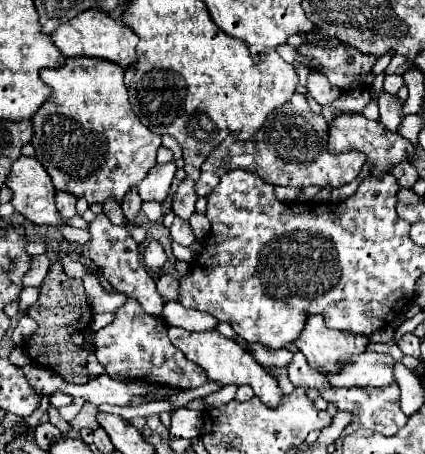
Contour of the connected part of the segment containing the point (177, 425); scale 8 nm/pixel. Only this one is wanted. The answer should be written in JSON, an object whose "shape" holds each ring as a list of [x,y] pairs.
{"shape":[[[179,408],[171,414],[171,426],[169,432],[173,438],[199,438],[199,422],[201,422],[201,410],[189,410]]]}

